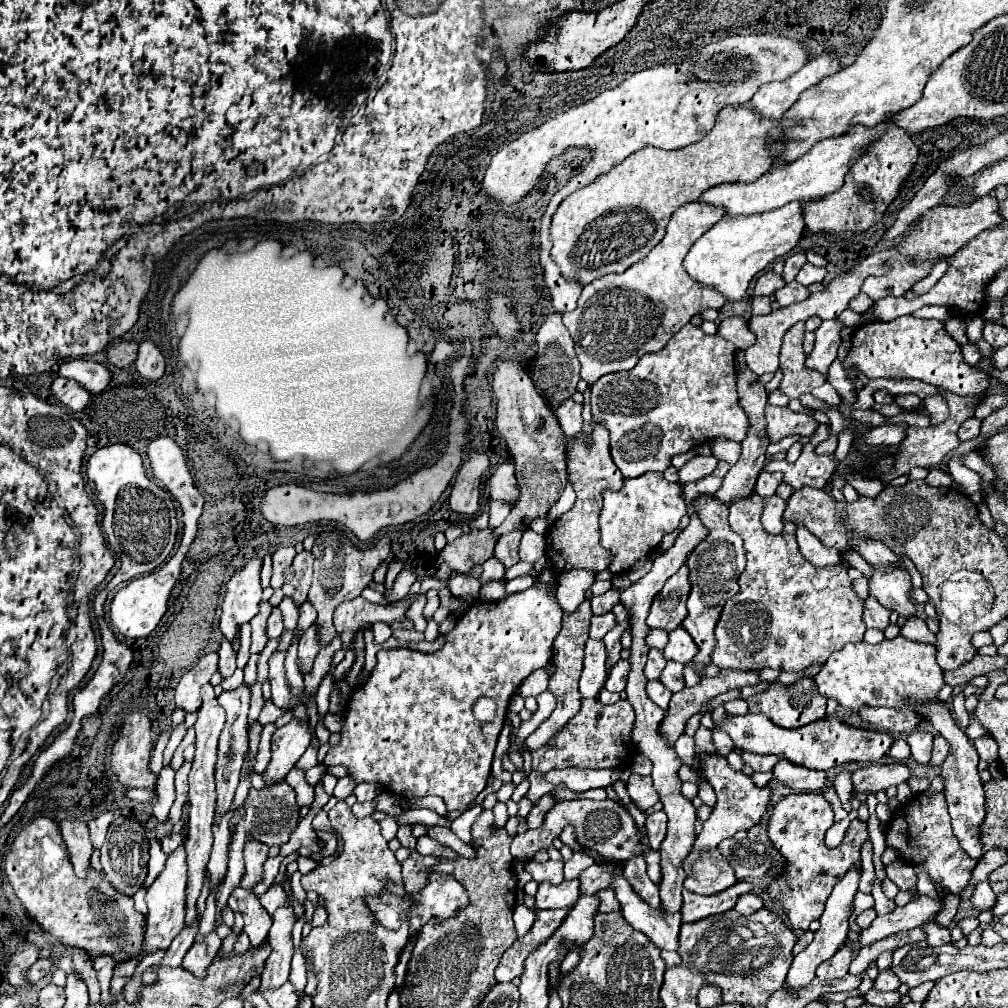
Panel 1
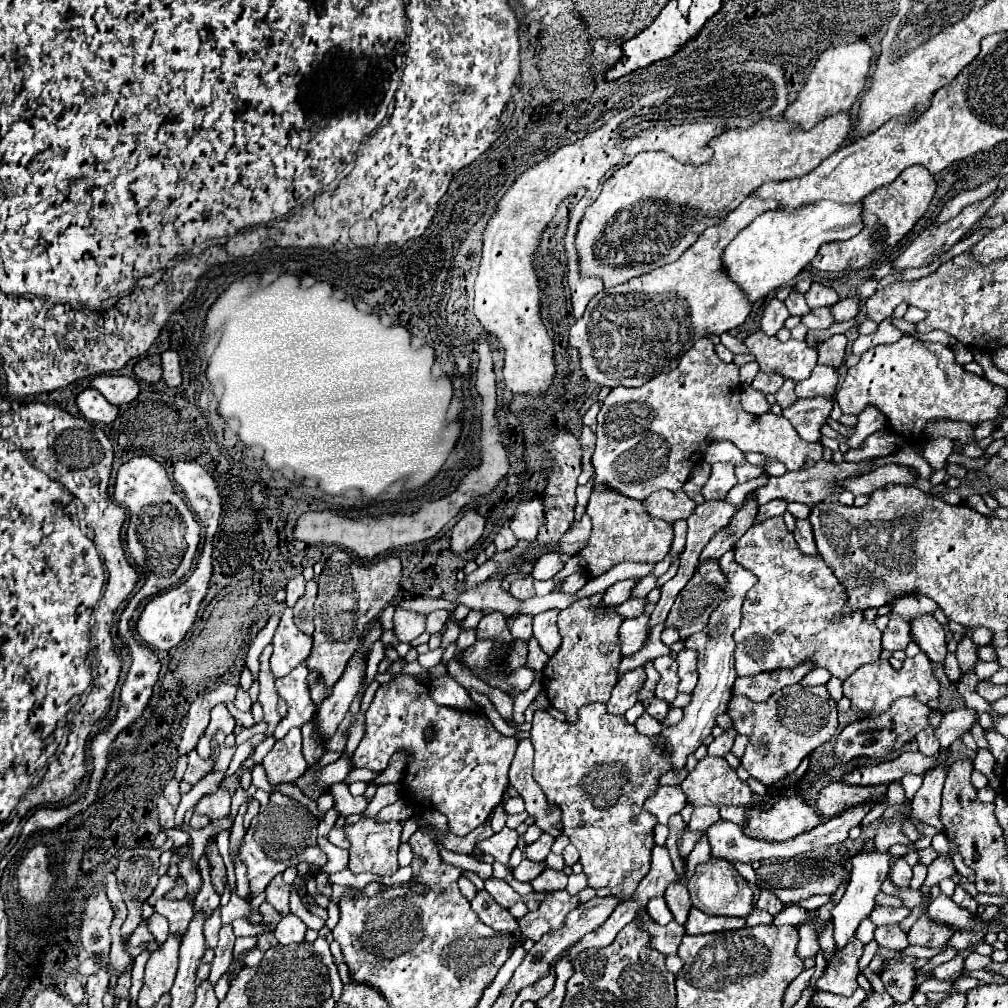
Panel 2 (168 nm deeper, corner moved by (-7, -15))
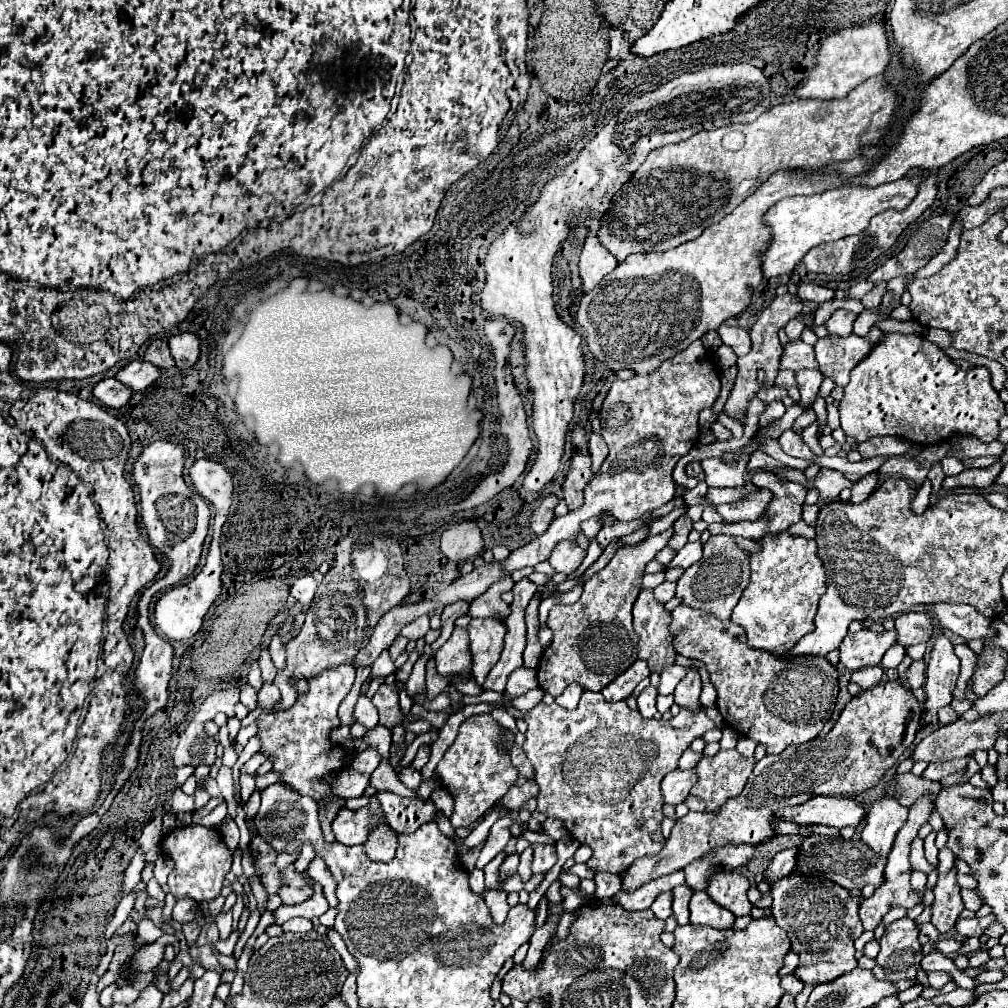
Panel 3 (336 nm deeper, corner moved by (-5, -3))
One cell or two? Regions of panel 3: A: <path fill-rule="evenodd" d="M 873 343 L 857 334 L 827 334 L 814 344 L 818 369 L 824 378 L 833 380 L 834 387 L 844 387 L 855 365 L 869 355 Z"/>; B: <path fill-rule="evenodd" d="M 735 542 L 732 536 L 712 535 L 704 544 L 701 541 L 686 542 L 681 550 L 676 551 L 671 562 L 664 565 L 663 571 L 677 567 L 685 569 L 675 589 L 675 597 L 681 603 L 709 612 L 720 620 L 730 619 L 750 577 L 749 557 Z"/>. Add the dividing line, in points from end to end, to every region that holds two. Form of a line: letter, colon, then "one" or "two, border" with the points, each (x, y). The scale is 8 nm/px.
A: one
B: two, border (702, 544), (700, 557), (685, 569)

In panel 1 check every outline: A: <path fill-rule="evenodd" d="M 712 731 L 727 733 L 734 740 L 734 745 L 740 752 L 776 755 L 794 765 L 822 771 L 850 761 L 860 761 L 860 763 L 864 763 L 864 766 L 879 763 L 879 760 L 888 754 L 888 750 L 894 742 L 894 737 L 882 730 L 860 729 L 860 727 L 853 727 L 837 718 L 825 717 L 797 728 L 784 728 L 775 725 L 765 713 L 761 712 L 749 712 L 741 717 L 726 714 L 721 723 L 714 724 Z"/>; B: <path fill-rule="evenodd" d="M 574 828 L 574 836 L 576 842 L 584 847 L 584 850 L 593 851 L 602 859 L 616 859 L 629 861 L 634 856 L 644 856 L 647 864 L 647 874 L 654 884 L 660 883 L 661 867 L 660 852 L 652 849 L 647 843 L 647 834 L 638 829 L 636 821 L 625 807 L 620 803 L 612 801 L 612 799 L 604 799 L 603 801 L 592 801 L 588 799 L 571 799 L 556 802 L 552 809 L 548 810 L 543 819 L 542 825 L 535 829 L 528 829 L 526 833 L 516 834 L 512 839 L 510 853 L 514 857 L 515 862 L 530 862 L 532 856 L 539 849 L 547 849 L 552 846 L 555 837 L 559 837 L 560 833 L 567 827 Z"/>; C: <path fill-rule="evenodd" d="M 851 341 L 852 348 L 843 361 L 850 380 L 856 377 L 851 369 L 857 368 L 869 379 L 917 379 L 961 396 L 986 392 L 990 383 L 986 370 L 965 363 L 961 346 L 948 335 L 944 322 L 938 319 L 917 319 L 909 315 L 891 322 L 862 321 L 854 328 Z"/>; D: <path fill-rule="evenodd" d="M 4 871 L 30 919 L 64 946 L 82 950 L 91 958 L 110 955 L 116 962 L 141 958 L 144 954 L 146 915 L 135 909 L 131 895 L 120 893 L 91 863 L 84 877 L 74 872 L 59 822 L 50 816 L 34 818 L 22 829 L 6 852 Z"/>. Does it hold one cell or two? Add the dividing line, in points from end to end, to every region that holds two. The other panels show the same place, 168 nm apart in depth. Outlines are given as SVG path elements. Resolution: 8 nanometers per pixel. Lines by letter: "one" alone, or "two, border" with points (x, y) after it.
A: one
B: one
C: one
D: one

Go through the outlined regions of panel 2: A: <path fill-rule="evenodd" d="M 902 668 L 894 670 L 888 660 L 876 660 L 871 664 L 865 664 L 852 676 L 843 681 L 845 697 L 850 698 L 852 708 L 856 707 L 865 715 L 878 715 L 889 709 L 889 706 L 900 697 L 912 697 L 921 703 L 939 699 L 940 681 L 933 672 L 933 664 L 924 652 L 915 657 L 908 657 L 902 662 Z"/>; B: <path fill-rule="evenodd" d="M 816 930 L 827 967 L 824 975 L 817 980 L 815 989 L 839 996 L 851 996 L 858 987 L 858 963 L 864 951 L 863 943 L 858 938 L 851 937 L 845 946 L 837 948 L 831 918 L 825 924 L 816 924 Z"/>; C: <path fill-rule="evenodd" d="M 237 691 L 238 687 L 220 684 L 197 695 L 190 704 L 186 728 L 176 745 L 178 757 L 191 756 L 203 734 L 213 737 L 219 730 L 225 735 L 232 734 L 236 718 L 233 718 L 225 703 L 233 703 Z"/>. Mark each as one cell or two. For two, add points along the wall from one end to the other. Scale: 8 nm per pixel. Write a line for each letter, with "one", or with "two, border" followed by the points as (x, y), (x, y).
A: one
B: one
C: two, border (224, 703), (219, 703), (209, 712), (209, 720), (204, 733)

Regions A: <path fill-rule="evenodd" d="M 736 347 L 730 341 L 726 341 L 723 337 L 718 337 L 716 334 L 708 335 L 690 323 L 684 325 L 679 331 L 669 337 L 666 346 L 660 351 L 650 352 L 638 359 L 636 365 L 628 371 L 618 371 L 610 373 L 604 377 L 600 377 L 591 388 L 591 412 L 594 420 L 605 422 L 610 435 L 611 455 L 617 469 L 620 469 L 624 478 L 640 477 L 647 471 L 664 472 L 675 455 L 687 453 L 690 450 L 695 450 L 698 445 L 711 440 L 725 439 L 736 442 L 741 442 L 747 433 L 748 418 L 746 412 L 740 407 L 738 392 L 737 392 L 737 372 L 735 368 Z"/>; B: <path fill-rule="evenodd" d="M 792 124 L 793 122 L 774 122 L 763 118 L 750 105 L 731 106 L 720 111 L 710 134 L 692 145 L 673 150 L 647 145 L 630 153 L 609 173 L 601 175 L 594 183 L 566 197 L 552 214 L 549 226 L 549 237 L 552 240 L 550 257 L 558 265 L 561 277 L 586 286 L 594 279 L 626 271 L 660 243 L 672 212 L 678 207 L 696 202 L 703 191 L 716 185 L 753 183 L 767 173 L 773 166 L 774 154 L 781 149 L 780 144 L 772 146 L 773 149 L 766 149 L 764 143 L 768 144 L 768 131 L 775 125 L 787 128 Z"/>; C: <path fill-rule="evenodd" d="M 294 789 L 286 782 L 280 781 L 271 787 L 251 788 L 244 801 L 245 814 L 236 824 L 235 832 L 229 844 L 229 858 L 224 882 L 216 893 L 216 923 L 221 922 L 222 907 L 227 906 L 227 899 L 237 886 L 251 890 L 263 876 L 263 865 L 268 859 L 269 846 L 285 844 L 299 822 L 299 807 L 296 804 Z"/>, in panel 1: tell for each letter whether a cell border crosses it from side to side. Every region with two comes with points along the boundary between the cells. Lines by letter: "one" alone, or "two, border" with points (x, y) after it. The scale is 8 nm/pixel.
A: one
B: one
C: two, border (268, 846), (250, 835), (245, 840), (242, 850), (243, 873), (239, 881), (240, 885)

